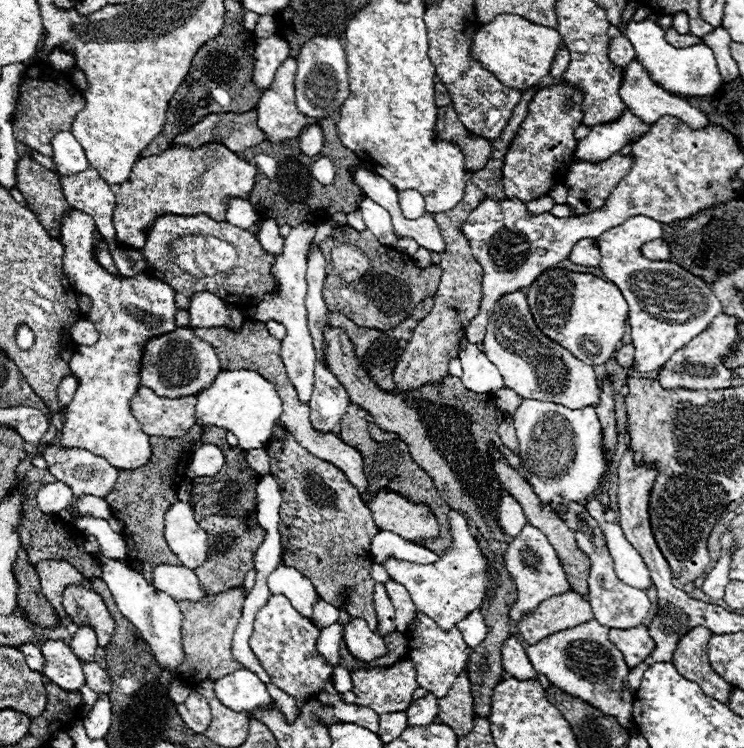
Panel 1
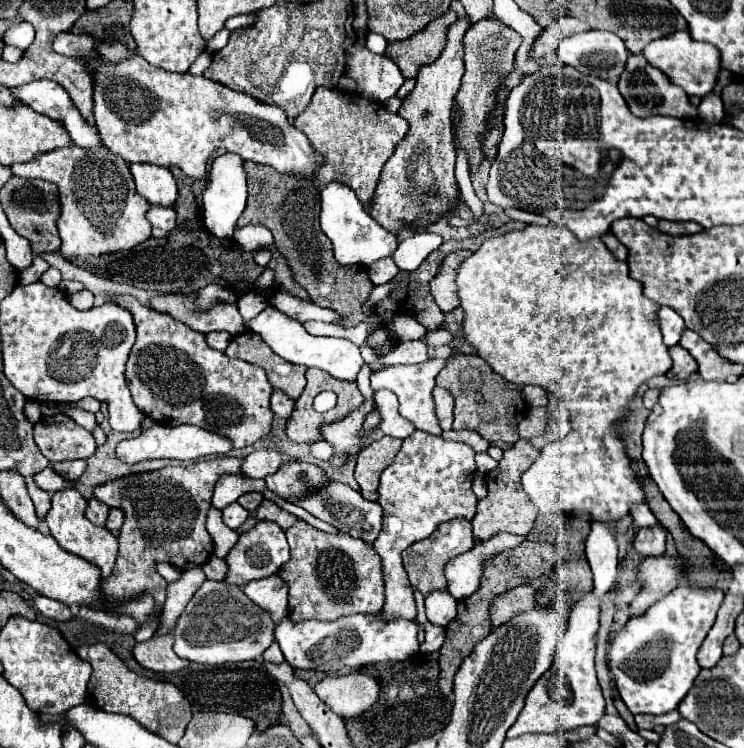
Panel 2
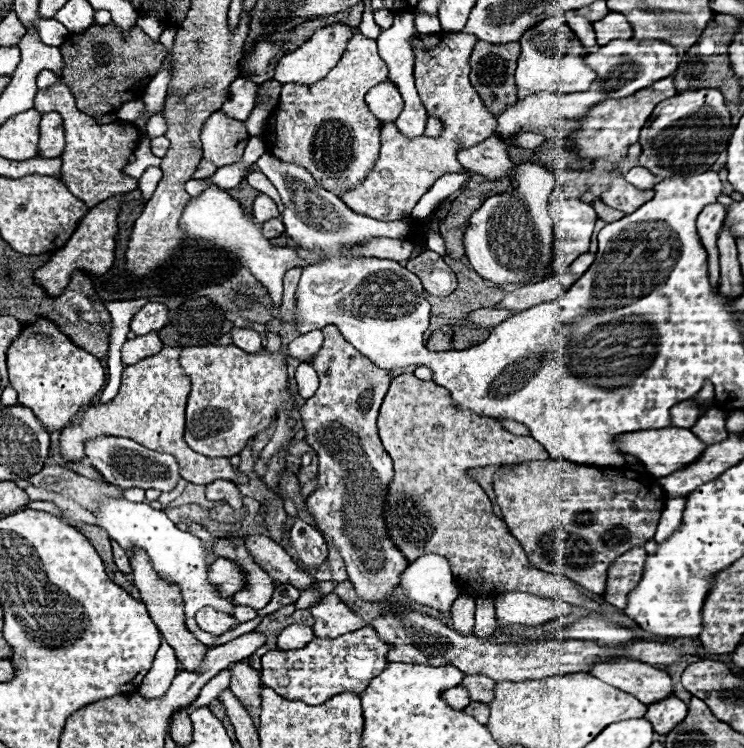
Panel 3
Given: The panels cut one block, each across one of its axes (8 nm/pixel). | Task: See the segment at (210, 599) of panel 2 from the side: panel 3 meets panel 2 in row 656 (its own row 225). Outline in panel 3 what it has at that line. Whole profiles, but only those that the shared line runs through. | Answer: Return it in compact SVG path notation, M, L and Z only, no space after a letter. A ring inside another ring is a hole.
M218 186L206 188L200 198L192 198L188 202L180 220L180 228L184 230L188 238L196 242L212 242L216 248L222 248L228 254L232 254L232 258L236 258L242 266L248 266L250 272L266 286L274 308L282 304L282 276L286 270L304 268L304 266L322 262L326 258L326 254L320 250L312 252L312 250L302 250L302 248L278 248L270 244L262 236L262 230L254 222L254 218L246 214L242 206Z

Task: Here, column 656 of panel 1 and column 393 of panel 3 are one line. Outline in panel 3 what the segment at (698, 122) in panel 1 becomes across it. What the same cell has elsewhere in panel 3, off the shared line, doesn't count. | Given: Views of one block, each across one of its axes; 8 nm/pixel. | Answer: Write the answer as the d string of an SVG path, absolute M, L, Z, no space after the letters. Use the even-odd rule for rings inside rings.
M390 80L374 86L366 94L366 104L370 106L372 114L376 114L382 122L396 120L398 114L400 114L400 110L404 108L404 100L400 98L398 88Z

